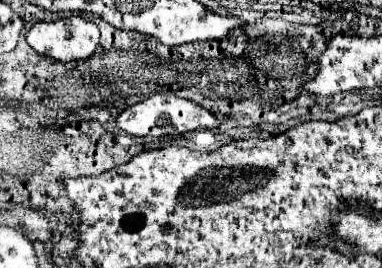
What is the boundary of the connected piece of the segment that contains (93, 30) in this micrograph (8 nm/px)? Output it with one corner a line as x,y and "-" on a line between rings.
81,16
37,22
27,32
27,42
39,54
61,62
85,60
99,44
99,26

